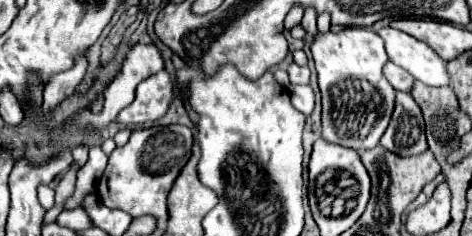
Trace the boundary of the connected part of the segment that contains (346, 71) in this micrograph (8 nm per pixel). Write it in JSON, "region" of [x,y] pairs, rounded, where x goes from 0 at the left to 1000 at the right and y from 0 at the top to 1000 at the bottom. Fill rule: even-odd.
{"region":[[[737,114],[712,148],[674,140],[661,182],[661,233],[669,258],[686,453],[682,581],[695,606],[712,606],[742,631],[797,623],[826,521],[839,394],[809,309],[814,275],[822,267],[809,157],[784,123],[763,114]]]}

